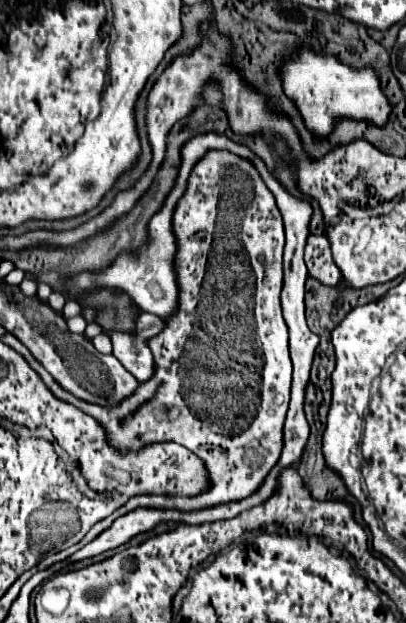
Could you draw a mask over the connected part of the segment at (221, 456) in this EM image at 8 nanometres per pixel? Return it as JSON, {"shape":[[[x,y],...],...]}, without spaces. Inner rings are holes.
{"shape":[[[211,150],[211,152],[207,152],[207,156],[193,168],[191,178],[189,178],[189,186],[187,186],[187,194],[177,204],[175,218],[173,218],[173,228],[175,228],[177,246],[179,246],[179,254],[177,254],[177,260],[175,260],[175,270],[177,270],[177,278],[179,278],[181,300],[179,300],[179,312],[173,314],[167,320],[167,328],[161,334],[157,334],[155,338],[149,340],[149,348],[151,348],[151,352],[155,356],[155,374],[153,374],[153,378],[143,382],[139,386],[139,390],[131,398],[123,400],[119,406],[99,408],[95,404],[87,404],[87,402],[75,398],[69,392],[63,392],[63,388],[59,384],[55,384],[55,380],[47,374],[47,370],[43,370],[41,364],[35,368],[35,372],[45,382],[45,386],[53,392],[55,398],[65,400],[67,404],[70,403],[79,408],[81,412],[85,412],[87,416],[95,418],[103,426],[107,441],[114,448],[122,452],[128,452],[138,450],[140,443],[145,440],[142,438],[151,438],[148,442],[167,440],[167,442],[183,444],[185,448],[193,450],[199,458],[209,462],[211,464],[211,490],[207,494],[201,494],[201,498],[189,498],[185,508],[179,510],[179,512],[195,512],[195,510],[205,510],[205,508],[213,508],[213,506],[219,506],[219,504],[229,504],[229,502],[239,502],[243,498],[249,498],[253,492],[259,490],[259,486],[263,484],[265,476],[271,472],[271,468],[277,464],[277,460],[281,456],[283,424],[285,424],[285,414],[287,414],[287,406],[289,406],[289,386],[291,386],[291,360],[289,360],[289,348],[287,348],[287,326],[285,326],[285,320],[281,316],[281,304],[279,304],[279,292],[281,292],[281,284],[283,284],[283,246],[285,246],[285,236],[283,236],[283,222],[281,222],[279,210],[275,206],[275,198],[267,190],[263,180],[259,178],[255,166],[251,166],[251,162],[231,154],[227,150]],[[215,222],[217,222],[217,248],[213,248]]]}

